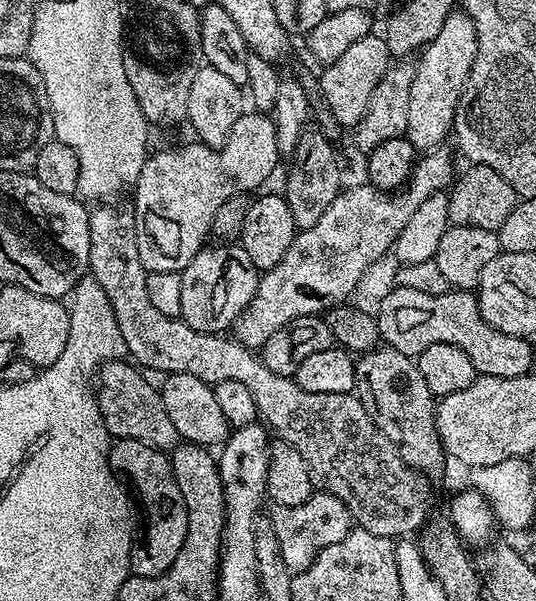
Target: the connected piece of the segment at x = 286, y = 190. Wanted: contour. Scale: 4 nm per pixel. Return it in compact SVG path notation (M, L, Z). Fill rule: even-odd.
M308 128L303 131L297 148L289 156L291 167L287 170L287 183L281 187L283 199L289 204L296 231L308 230L321 220L321 215L329 209L329 204L337 200L341 192L339 186L339 154L335 146L319 130Z

